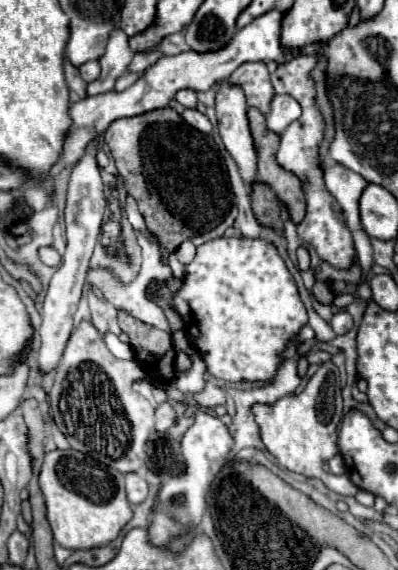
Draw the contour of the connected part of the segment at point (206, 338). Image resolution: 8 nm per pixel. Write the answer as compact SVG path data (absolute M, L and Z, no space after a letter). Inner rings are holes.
M217 237L197 247L195 259L185 267L185 279L171 297L171 307L185 323L185 333L193 349L205 361L215 379L229 383L261 381L277 377L281 355L307 325L307 309L297 291L297 283L281 259L277 247L261 237Z

